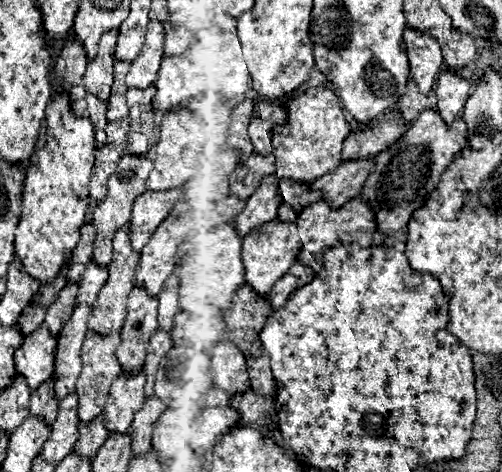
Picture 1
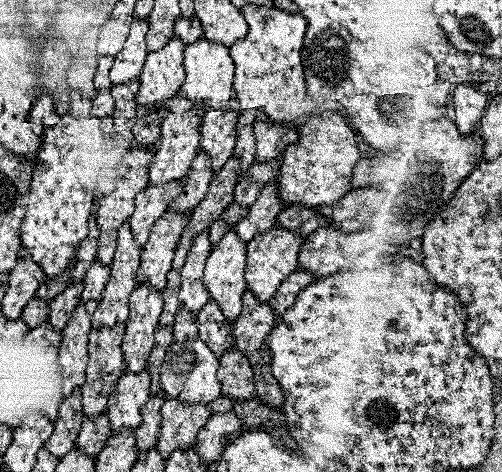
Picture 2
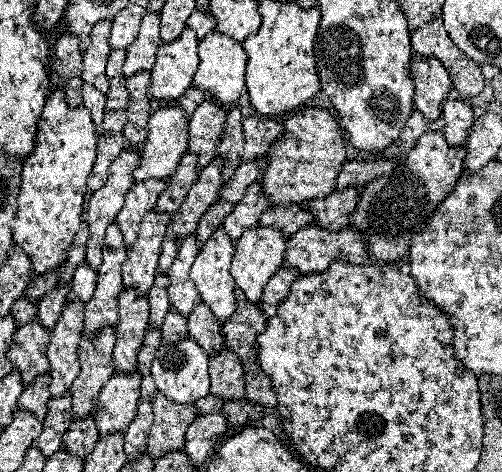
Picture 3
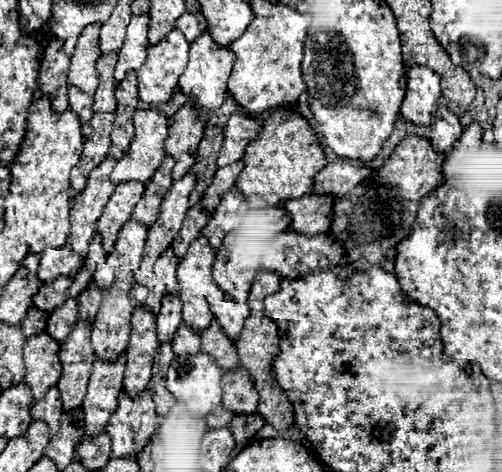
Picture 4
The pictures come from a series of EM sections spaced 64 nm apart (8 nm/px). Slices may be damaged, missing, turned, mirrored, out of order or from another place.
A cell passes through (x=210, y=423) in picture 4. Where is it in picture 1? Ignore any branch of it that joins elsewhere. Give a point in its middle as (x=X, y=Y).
(x=218, y=398)

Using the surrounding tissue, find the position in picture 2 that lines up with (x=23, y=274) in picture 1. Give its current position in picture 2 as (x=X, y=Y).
(x=29, y=263)

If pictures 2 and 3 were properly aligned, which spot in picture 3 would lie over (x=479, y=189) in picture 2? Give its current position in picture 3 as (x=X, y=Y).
(x=466, y=198)

